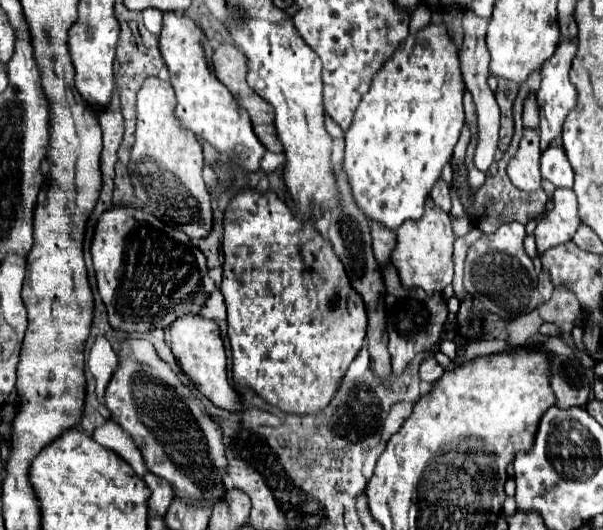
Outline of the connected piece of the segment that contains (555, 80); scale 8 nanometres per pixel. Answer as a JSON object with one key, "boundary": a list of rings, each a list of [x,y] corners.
{"boundary":[[[577,39],[571,41],[563,41],[557,51],[553,53],[553,57],[541,67],[541,87],[537,91],[537,103],[539,103],[539,113],[541,113],[541,151],[545,151],[551,141],[555,137],[561,135],[561,127],[565,123],[565,117],[569,115],[569,111],[575,107],[577,103],[577,91],[575,87],[571,85],[569,81],[569,69],[571,69],[571,59],[575,57],[575,51],[577,51]]]}

